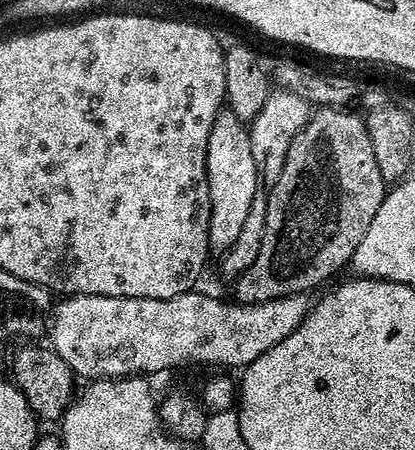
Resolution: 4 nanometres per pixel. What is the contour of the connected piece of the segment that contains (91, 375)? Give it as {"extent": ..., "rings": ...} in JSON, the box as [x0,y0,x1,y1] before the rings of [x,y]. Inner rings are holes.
{"extent":[48,290,312,381],"rings":[[[191,290],[184,294],[176,294],[172,298],[124,298],[123,296],[66,296],[65,298],[53,305],[52,315],[48,320],[48,328],[50,324],[50,340],[49,347],[54,350],[68,364],[74,372],[75,377],[82,378],[86,376],[87,381],[92,380],[117,380],[119,378],[129,378],[131,376],[142,376],[150,374],[146,372],[162,372],[165,368],[178,368],[181,364],[223,364],[226,368],[235,368],[241,370],[247,364],[251,364],[256,358],[260,358],[260,354],[264,354],[268,350],[272,350],[272,346],[276,346],[276,342],[284,342],[284,338],[288,338],[288,334],[292,334],[292,330],[296,330],[296,326],[300,326],[300,322],[310,313],[312,300],[307,293],[297,292],[291,296],[281,296],[275,300],[268,302],[260,302],[259,304],[239,304],[237,302],[229,302],[225,304],[222,300],[217,300],[214,296],[205,296],[199,290]]]}

